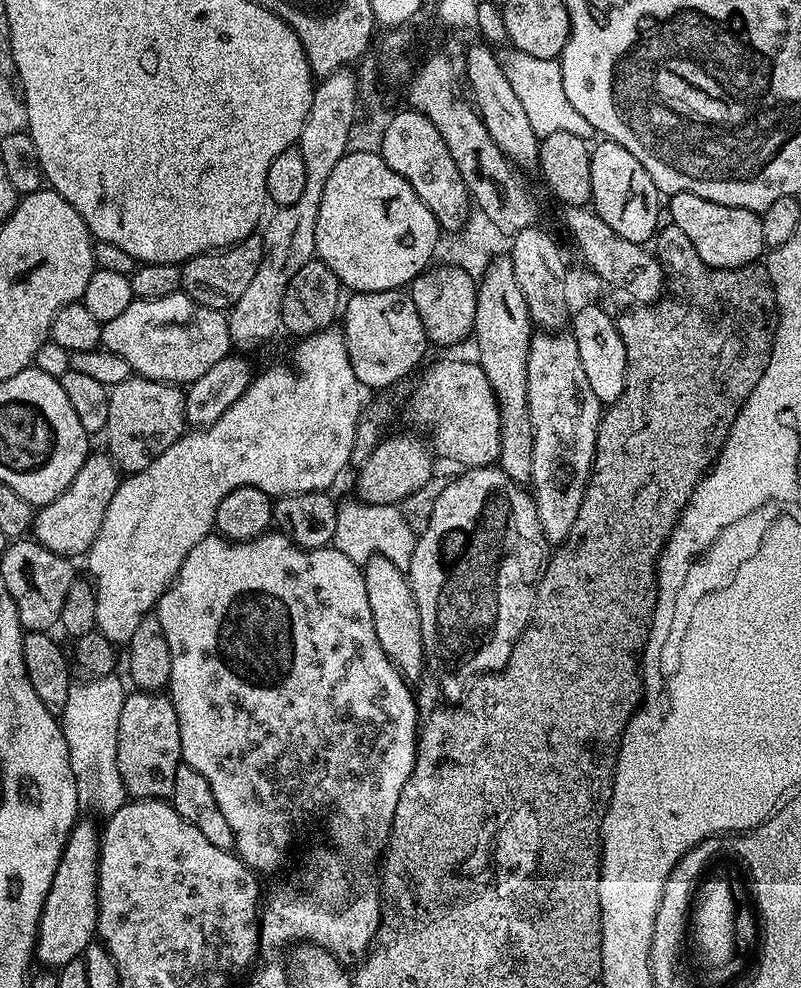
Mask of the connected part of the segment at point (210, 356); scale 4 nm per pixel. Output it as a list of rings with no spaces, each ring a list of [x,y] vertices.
[[[181,290],[166,298],[133,299],[132,304],[118,314],[118,318],[103,321],[100,344],[109,352],[118,354],[118,358],[126,358],[135,375],[144,376],[147,380],[160,380],[163,384],[187,386],[202,378],[214,362],[222,362],[222,358],[230,355],[226,350],[226,338],[230,338],[230,334],[226,334],[227,328],[228,317],[221,309],[202,306]]]

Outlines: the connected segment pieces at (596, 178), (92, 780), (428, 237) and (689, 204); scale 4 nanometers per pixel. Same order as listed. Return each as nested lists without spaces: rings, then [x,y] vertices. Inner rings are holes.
[[[601,139],[599,143],[600,145],[597,148],[595,145],[590,152],[592,158],[590,162],[591,207],[596,215],[602,218],[602,222],[606,222],[606,226],[610,226],[610,230],[614,230],[616,236],[626,238],[635,244],[647,245],[655,237],[658,225],[661,223],[662,194],[654,186],[650,174],[646,174],[646,166],[642,166],[642,162],[638,162],[638,158],[634,158],[634,154],[630,154],[630,150],[626,150],[626,146],[618,146],[618,142],[605,139]]]
[[[113,674],[85,679],[85,684],[73,683],[70,698],[66,698],[64,715],[58,720],[62,738],[68,747],[70,771],[76,779],[79,807],[93,808],[104,818],[113,816],[126,803],[124,783],[116,765],[116,721],[112,719],[122,714],[122,702],[126,695],[125,681],[120,681],[118,677]]]
[[[349,150],[334,166],[330,178],[326,178],[326,190],[322,190],[322,202],[318,206],[316,227],[316,256],[340,280],[345,289],[357,292],[394,292],[411,285],[412,281],[433,263],[436,245],[442,239],[442,229],[430,206],[414,194],[414,186],[394,174],[380,157],[379,151],[355,152]]]
[[[677,192],[669,200],[672,201],[669,204],[667,201],[666,212],[672,215],[671,223],[677,224],[682,234],[690,238],[694,250],[698,250],[698,258],[711,268],[741,268],[757,263],[765,255],[764,224],[757,213],[738,206],[722,206],[689,192]]]

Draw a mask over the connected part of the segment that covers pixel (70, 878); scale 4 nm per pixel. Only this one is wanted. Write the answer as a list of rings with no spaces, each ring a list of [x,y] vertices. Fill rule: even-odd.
[[[77,819],[76,825],[68,833],[68,840],[62,846],[60,861],[52,873],[50,890],[44,894],[42,914],[38,918],[38,935],[36,938],[35,959],[44,963],[48,970],[59,970],[71,960],[79,960],[84,955],[86,946],[93,943],[96,936],[96,895],[98,894],[98,870],[100,869],[100,833],[90,821]]]

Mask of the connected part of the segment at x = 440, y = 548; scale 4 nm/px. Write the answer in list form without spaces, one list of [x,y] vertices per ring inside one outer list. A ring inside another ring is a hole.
[[[499,466],[470,468],[461,473],[437,494],[428,525],[416,537],[413,558],[406,571],[422,622],[424,662],[448,702],[463,701],[473,681],[506,666],[516,639],[532,621],[536,587],[550,556],[536,501],[523,483],[511,480]]]

